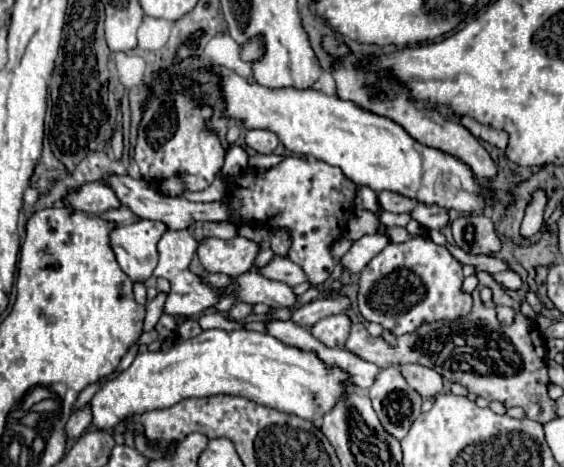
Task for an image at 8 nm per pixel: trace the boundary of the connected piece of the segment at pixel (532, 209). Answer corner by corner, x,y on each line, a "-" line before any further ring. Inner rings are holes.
534,190
532,192
532,198
530,198
528,206
526,206
526,214
524,214
522,228
520,228
524,238
530,238
530,236
534,236
540,230
540,226
544,222
546,202
548,202
548,198
546,198
544,190

